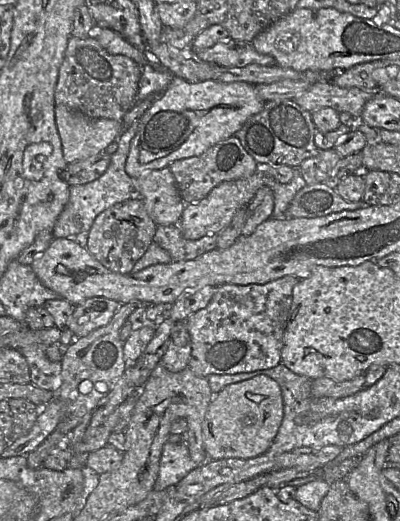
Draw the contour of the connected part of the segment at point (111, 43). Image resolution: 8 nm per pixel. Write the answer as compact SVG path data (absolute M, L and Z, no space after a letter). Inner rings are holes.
M98 28L95 30L94 35L100 45L112 55L125 55L134 60L140 66L150 64L157 66L158 68L163 68L148 52L139 50L112 29Z

